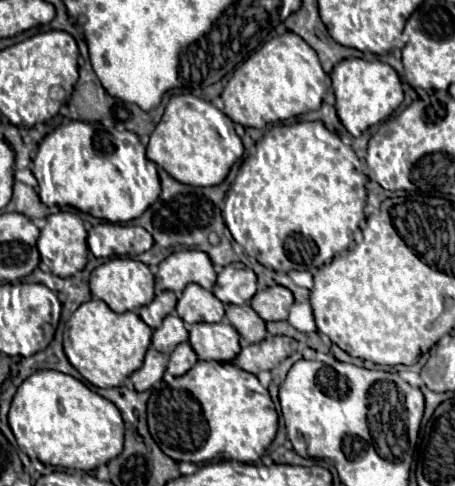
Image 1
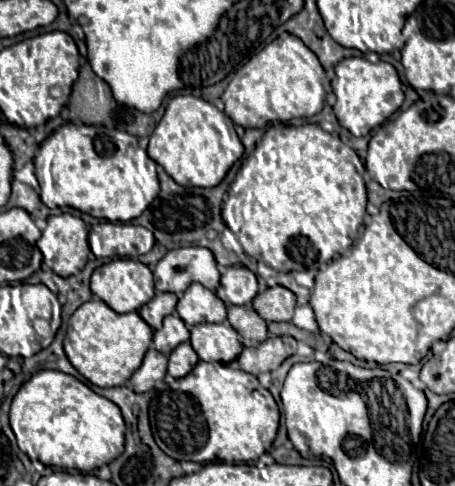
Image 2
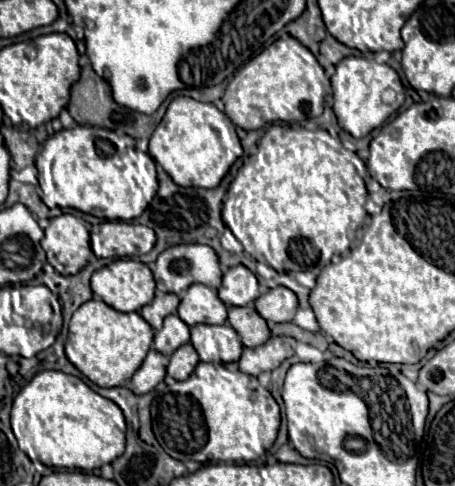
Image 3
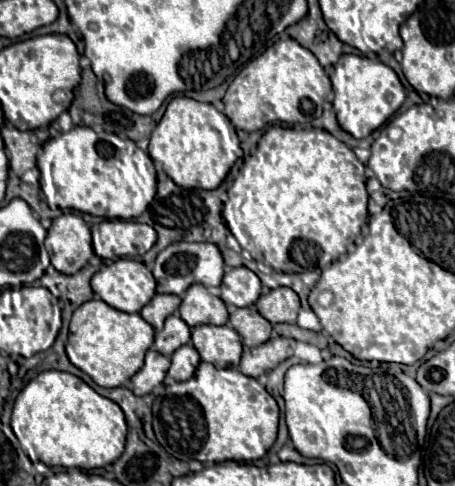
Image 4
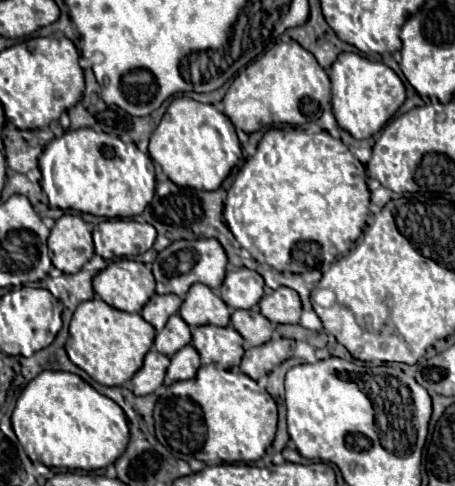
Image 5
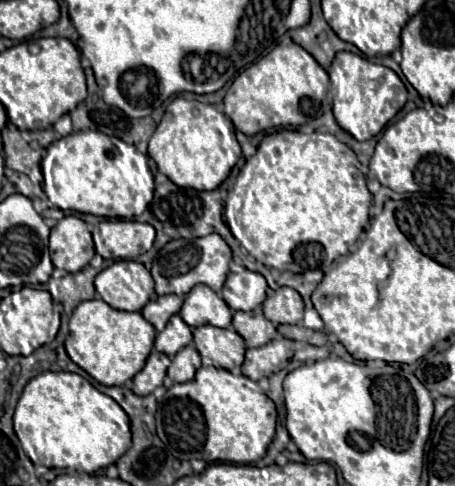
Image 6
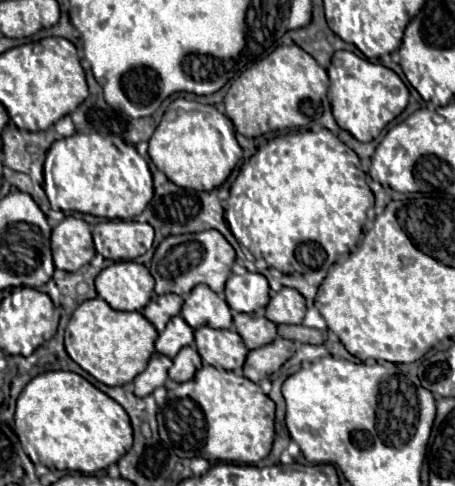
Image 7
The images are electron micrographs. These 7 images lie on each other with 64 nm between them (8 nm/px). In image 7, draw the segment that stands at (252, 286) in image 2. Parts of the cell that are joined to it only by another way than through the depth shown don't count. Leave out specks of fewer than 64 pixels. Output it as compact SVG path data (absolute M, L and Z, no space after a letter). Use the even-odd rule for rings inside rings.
M232 274L226 282L226 302L234 312L256 312L270 300L270 286L262 274Z

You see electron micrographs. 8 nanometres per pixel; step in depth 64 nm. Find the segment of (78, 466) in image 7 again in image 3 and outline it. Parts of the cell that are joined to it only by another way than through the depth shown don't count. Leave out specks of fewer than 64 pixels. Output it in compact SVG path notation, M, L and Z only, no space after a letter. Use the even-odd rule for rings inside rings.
M38 372L14 398L12 420L30 430L38 458L46 466L94 470L114 462L124 452L126 422L122 410L96 394L80 378L58 372Z

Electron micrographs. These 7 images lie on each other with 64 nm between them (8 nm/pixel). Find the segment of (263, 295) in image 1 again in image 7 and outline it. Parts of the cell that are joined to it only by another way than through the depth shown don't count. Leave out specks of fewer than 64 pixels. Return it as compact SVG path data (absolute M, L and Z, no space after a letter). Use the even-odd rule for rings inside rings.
M282 288L276 292L266 308L266 318L274 324L302 324L306 314L306 302L302 312L302 294L294 288Z

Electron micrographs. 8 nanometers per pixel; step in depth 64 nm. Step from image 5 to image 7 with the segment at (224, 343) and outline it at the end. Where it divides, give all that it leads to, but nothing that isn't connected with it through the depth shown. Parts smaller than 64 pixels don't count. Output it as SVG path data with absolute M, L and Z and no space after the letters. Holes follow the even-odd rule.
M200 326L194 330L194 338L204 364L220 366L224 370L232 370L240 374L244 360L248 356L248 348L240 340L238 332Z

